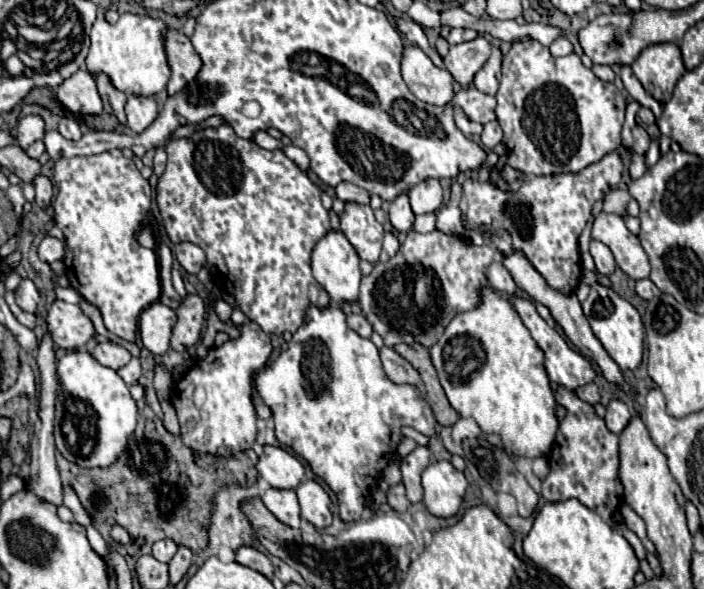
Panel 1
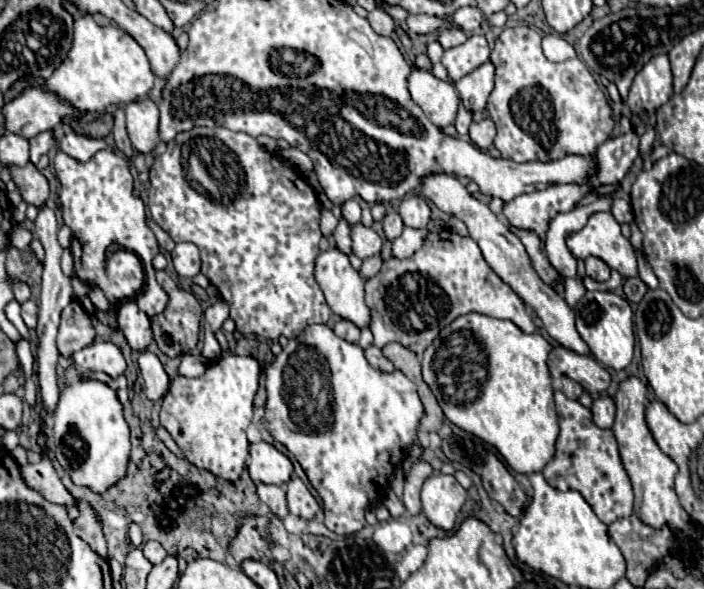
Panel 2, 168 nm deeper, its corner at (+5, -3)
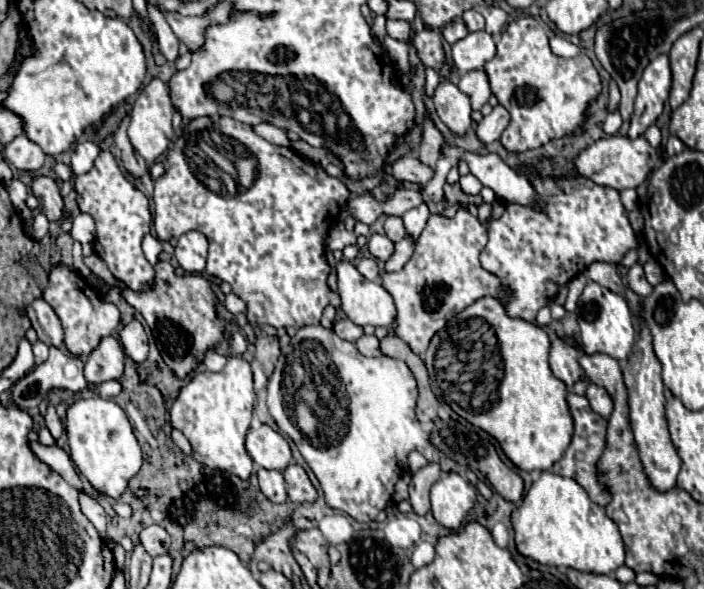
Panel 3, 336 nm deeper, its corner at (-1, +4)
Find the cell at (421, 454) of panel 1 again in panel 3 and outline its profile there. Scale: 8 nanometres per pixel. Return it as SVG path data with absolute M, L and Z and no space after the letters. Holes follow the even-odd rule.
M428 464L420 468L416 474L412 474L410 482L410 504L418 516L424 516L430 510L430 500L428 492L430 486L440 478L440 466L438 464Z

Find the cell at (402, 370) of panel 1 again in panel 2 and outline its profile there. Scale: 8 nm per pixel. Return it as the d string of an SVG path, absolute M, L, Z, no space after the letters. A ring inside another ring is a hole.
M370 345L364 349L364 357L368 359L368 363L374 367L374 369L380 369L380 371L394 371L394 365L382 355L382 351L376 347L376 345Z

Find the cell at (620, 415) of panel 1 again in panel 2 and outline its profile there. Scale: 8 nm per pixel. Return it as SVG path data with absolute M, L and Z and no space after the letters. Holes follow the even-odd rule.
M602 395L602 397L594 399L590 411L592 411L592 415L594 415L594 423L596 423L598 427L602 427L602 429L610 429L610 427L614 425L616 407L614 407L612 397Z

